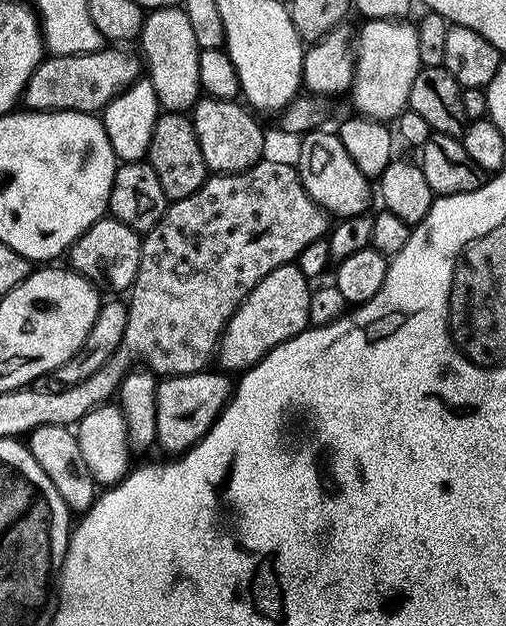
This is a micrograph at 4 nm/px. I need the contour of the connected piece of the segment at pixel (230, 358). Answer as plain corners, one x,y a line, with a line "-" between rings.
296,262
285,263
263,277
249,291
244,303
229,318
229,323
221,333
219,359
229,371
240,372
262,359
272,347
286,343
300,331
310,326
309,297
310,280
300,271

